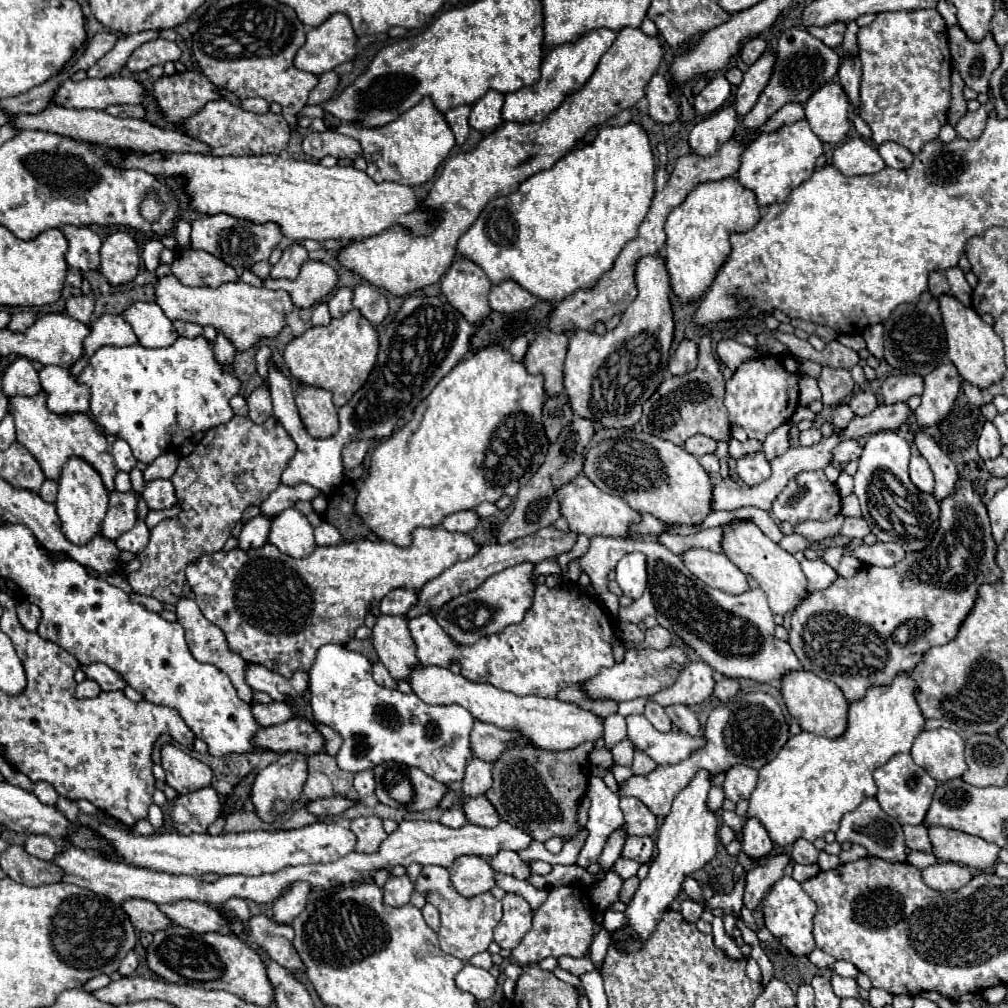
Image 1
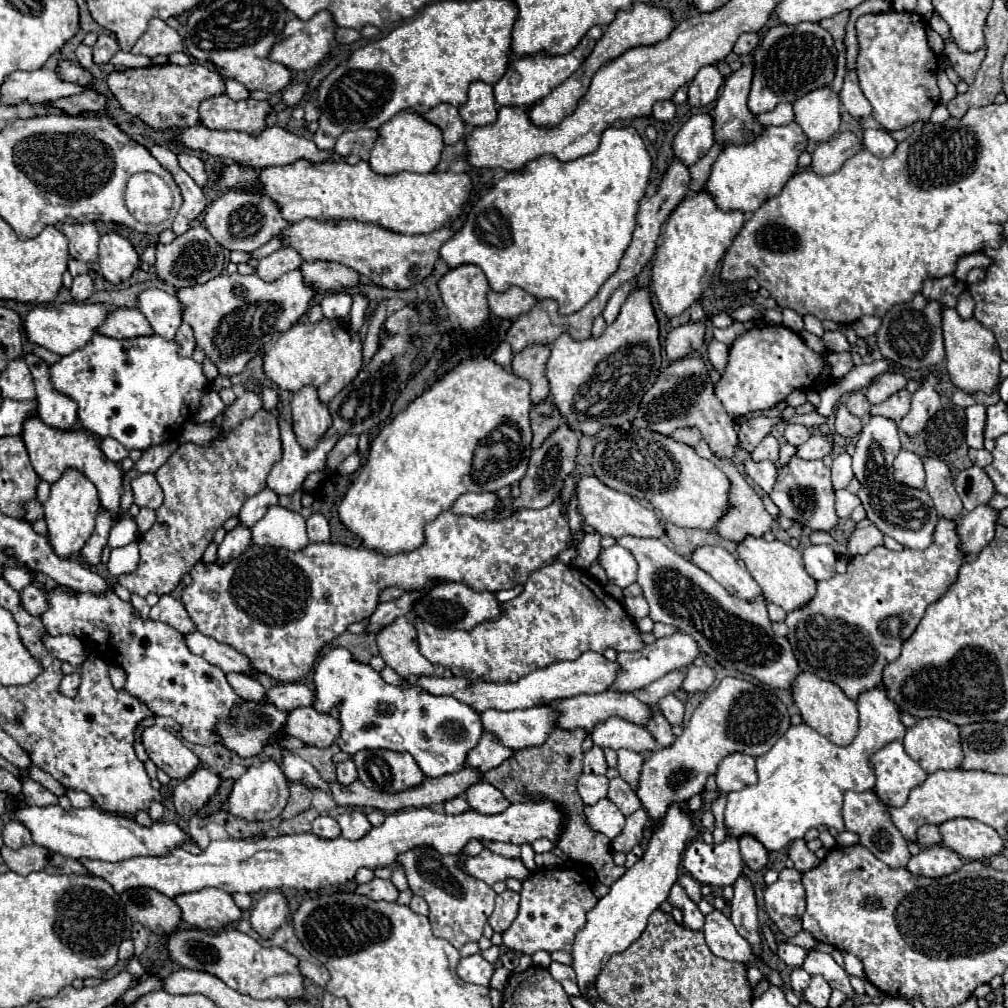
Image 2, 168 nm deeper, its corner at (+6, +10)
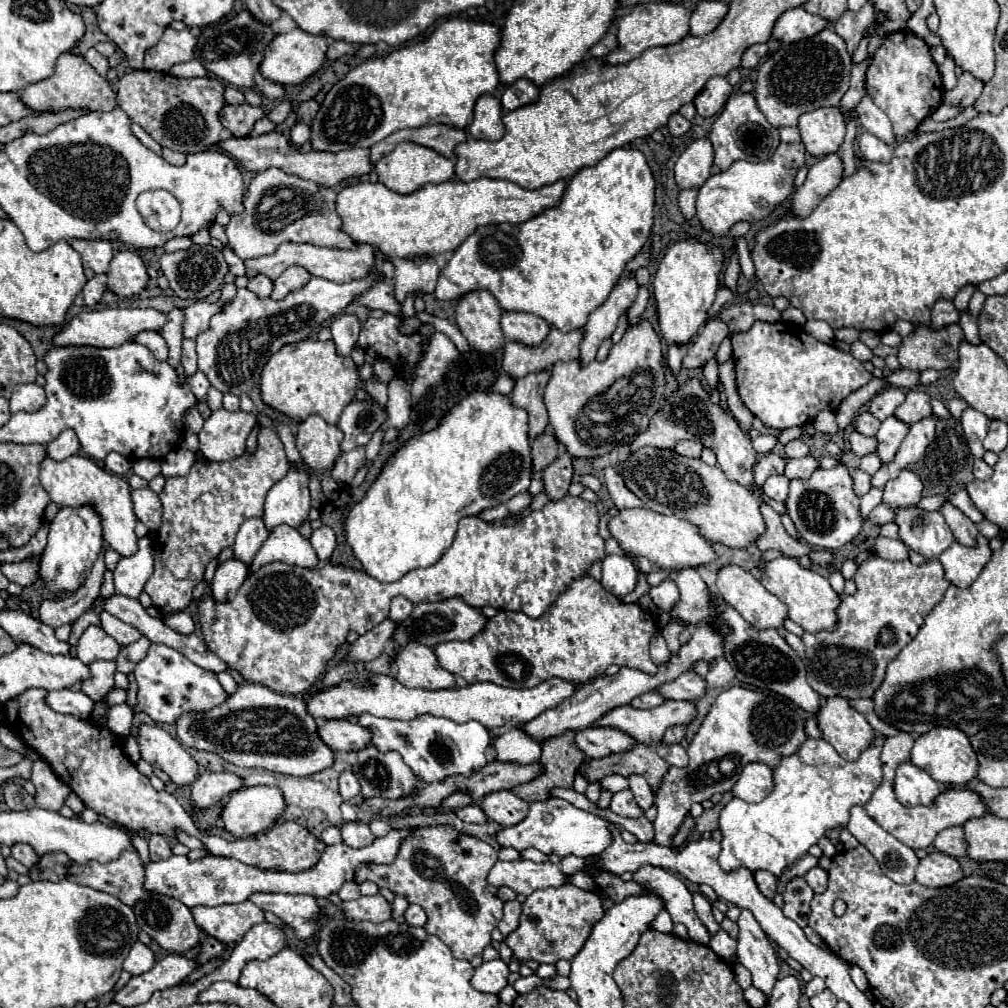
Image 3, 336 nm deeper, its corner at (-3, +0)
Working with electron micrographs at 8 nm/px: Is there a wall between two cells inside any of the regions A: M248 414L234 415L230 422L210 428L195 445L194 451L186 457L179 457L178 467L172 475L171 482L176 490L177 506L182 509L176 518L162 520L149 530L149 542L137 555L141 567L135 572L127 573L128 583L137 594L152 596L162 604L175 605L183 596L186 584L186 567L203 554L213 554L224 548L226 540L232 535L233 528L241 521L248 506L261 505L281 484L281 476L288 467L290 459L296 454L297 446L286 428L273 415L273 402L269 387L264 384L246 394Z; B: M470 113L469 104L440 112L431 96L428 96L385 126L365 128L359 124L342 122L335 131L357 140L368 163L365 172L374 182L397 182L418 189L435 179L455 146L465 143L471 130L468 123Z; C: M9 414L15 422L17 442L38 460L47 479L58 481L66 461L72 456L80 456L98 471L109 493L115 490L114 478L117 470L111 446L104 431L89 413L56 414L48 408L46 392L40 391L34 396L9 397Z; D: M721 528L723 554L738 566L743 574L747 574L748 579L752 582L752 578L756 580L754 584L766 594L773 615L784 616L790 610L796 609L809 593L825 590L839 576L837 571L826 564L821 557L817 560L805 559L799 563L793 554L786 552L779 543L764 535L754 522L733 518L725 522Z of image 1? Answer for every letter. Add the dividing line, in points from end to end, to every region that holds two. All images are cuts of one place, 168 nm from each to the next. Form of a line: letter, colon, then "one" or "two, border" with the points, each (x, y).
A: two, border (246, 415), (256, 423), (261, 423), (273, 415)
B: two, border (444, 113), (445, 120), (453, 132), (456, 145)
C: one
D: two, border (801, 563), (800, 566), (806, 580), (806, 589), (809, 592)

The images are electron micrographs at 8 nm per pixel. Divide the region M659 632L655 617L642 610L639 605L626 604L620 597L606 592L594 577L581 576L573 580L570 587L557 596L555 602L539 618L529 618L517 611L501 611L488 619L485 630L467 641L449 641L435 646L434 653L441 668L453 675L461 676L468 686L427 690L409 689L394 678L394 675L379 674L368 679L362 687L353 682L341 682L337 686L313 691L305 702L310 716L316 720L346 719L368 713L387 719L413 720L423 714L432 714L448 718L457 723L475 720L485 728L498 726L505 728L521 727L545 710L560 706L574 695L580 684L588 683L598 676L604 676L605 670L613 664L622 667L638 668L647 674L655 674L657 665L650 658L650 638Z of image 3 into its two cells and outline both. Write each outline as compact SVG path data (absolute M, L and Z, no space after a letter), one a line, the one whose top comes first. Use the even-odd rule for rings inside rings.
M581 576L557 596L555 602L539 618L529 618L517 611L501 611L488 619L485 630L467 641L449 641L435 646L434 653L441 668L461 676L468 684L493 682L506 688L534 688L549 678L564 678L575 684L584 684L598 676L613 664L638 668L647 674L655 674L657 665L650 658L650 638L659 632L655 617L639 605L626 604L620 597L606 592L594 577Z
M379 674L368 679L362 687L353 682L341 682L337 686L321 688L313 691L311 698L305 702L310 716L316 720L346 719L368 713L372 716L387 719L413 720L423 714L432 714L440 718L448 718L457 723L475 720L485 728L498 726L505 728L521 727L545 710L560 706L574 695L579 684L564 680L564 678L549 678L534 688L506 688L493 682L475 682L468 686L427 690L422 688L409 689L394 678L394 675Z

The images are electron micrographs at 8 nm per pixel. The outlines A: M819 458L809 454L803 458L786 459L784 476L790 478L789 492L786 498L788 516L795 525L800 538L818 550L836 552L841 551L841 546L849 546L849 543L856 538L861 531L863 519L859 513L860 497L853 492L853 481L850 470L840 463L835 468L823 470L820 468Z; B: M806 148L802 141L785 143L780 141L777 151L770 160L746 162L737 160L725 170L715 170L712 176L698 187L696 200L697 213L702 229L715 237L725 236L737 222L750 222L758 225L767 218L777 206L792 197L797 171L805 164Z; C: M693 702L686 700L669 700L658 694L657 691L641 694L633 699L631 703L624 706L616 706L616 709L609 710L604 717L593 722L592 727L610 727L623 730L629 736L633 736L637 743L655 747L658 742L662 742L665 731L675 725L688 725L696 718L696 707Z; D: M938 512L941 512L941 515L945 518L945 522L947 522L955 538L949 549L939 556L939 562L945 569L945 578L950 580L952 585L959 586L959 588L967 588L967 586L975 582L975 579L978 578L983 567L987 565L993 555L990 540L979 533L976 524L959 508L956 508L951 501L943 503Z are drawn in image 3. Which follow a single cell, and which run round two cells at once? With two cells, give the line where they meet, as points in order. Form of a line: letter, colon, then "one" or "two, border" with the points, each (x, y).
A: two, border (819, 468), (806, 478), (793, 478), (790, 480)
B: one
C: two, border (666, 700), (650, 708), (630, 705)
D: two, border (980, 533), (975, 537), (975, 543), (972, 545), (963, 545), (955, 541)

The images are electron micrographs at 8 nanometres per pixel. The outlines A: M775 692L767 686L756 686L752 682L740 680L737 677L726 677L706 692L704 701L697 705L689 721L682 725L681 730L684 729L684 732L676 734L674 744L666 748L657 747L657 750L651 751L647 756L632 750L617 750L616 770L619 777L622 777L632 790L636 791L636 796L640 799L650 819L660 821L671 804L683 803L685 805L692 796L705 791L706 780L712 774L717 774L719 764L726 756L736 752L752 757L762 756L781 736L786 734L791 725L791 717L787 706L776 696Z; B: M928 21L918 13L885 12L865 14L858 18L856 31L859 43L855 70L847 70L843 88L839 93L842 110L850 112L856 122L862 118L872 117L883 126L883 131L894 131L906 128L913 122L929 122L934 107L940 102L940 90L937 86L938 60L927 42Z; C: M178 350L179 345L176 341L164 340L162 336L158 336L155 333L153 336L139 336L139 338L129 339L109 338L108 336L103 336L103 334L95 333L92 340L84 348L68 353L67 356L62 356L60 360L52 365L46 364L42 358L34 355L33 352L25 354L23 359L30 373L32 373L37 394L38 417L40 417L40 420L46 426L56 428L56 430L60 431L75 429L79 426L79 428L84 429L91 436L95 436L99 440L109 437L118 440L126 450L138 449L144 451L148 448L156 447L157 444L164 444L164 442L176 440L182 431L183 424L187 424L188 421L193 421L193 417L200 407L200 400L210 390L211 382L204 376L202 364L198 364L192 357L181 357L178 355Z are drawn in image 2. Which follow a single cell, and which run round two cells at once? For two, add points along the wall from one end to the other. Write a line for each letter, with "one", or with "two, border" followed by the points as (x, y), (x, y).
A: two, border (646, 756), (643, 759), (636, 791)
B: two, border (855, 70), (861, 92), (871, 106), (871, 116)
C: two, border (49, 365), (48, 379), (55, 389), (61, 394), (66, 395), (76, 405), (78, 425)

